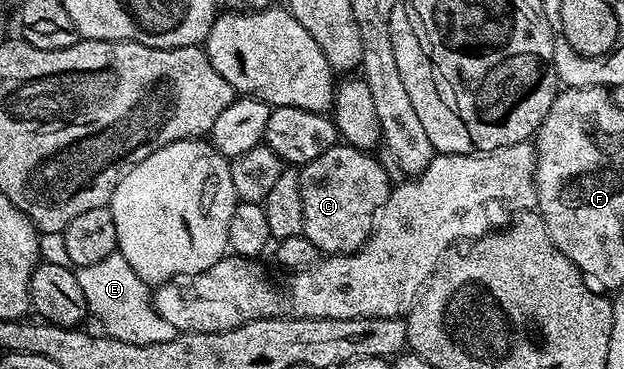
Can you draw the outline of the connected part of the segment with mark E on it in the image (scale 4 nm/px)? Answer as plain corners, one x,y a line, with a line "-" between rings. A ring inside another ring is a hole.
118,252
93,265
77,268
76,273
80,289
84,292
87,310
98,317
103,325
101,328
111,339
126,344
150,345
163,344
179,335
176,327
165,321
155,309
149,284
135,273
132,265

